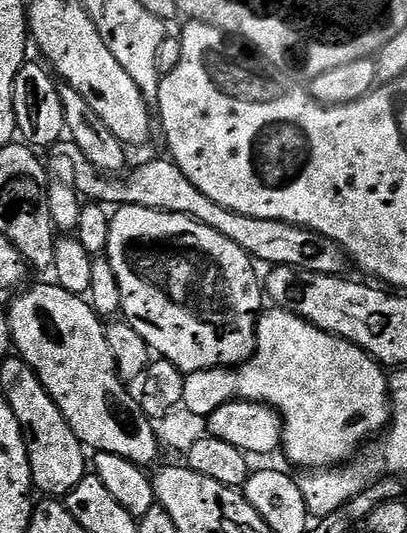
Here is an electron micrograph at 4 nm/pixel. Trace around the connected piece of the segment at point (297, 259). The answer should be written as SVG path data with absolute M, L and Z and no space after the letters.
M62 139L54 143L47 151L47 163L50 168L69 170L72 187L79 192L82 198L90 202L111 207L139 204L143 208L155 208L158 211L177 212L187 215L199 223L209 225L226 239L241 245L243 249L258 262L265 262L270 266L285 266L297 271L325 273L326 275L343 275L349 267L347 252L337 241L333 241L294 223L271 221L267 218L245 217L243 214L234 214L209 200L185 173L181 172L174 160L165 158L149 161L137 169L132 168L124 175L103 174L85 157L85 154L74 141Z

